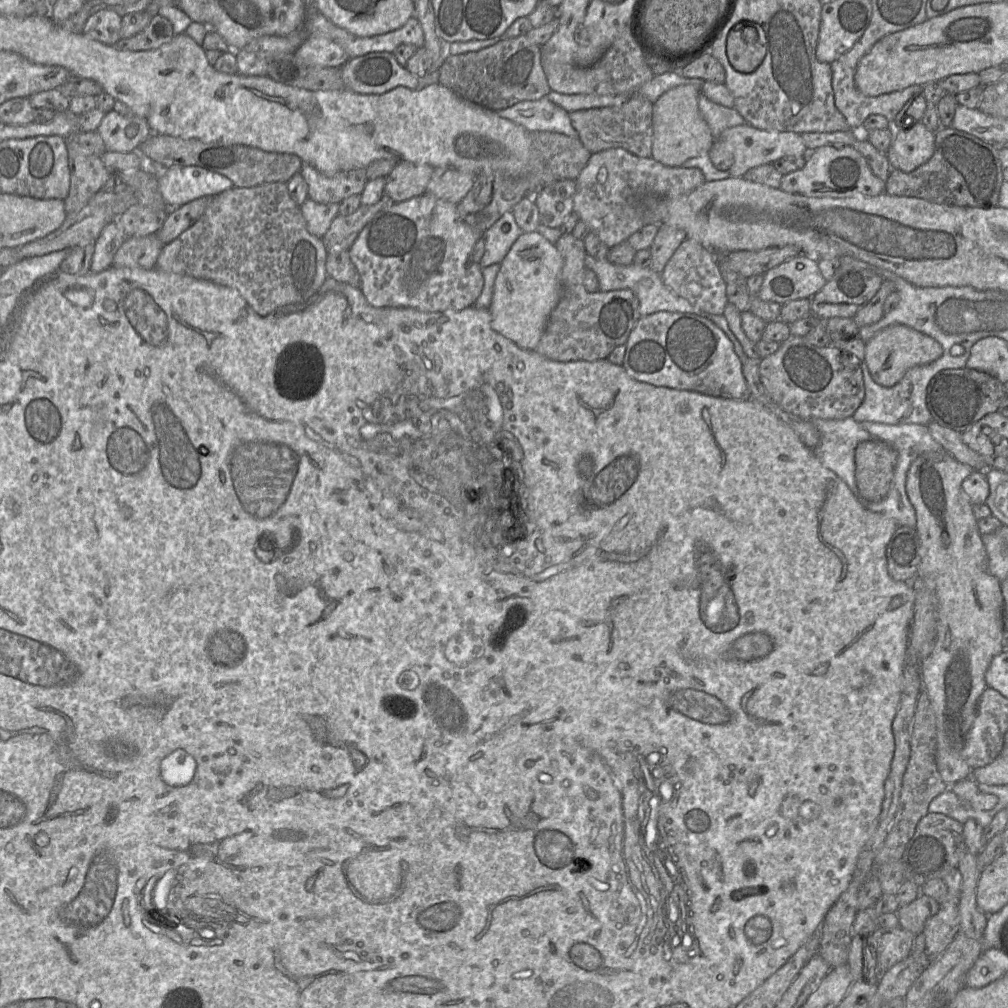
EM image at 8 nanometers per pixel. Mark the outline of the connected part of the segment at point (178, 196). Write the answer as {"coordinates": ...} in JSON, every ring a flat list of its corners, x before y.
{"coordinates":[[173,166,163,170,159,178,159,189,168,209,180,207,202,197,212,197,233,186,226,177,198,166]]}

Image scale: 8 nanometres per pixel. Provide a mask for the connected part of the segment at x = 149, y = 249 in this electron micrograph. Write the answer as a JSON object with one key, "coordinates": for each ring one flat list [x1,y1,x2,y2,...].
{"coordinates":[[156,235,127,238,114,255,115,268,152,269,164,245]]}

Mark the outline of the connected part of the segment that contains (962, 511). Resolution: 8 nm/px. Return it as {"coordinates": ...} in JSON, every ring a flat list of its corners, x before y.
{"coordinates":[[923,454,916,458,910,465,907,472,905,490,906,494,916,512,915,529,919,535,921,543,921,562,919,564,917,577,931,577,935,581,936,595,938,598,938,621,937,635,929,654,921,661,919,674,922,682,922,690,926,692,933,708,936,722,936,765,942,781,953,785,958,781,972,776,972,770,963,757,963,749,966,744,967,735,972,727,977,714,977,707,982,693,987,688,985,673,992,659,1003,652,1005,633,1003,630,1002,606,1003,598,1001,594,1000,581,994,577,987,567,987,554,982,543,981,535,978,531,977,521,972,513,972,503,969,496,962,489,962,482,974,472,973,468,958,462,953,456,941,454]]}

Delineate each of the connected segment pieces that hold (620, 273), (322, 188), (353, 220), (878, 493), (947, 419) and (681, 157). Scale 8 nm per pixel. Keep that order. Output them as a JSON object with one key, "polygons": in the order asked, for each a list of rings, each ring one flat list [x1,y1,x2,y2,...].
{"polygons":[[[590,255,585,256,585,266,595,272,599,282,599,291,608,292,613,290,628,289,631,290,639,301,639,312,641,317,653,314,659,311,667,312,681,312,681,313,692,313,712,321,727,335,731,343,733,344,734,351,738,355,740,361,743,363,746,361,746,356,743,348,729,328,727,319,724,315,714,315,703,311,702,309,693,306,686,299,676,295,671,289,666,287,659,273,653,271,650,267,641,267,637,264,631,263,627,266,615,265,610,263,606,258,596,259]],[[303,163,300,174,308,186,308,198,316,203,340,203,344,199,360,195,368,181,366,168,342,171,328,177,312,165]],[[383,198,376,204,361,205,350,215,335,217,322,238,327,250,341,251,342,249,349,249,365,225,390,203,395,202]],[[866,440,855,448,855,481,862,500,878,502,890,489,897,451,886,442]],[[966,367,936,374,927,387,926,404,933,421,961,434,986,415,997,412,1006,398,1003,383,998,379]],[[690,84,663,93,652,108,653,141,651,157,665,166,680,167,690,158,708,154,715,139,698,107,698,90]]]}

